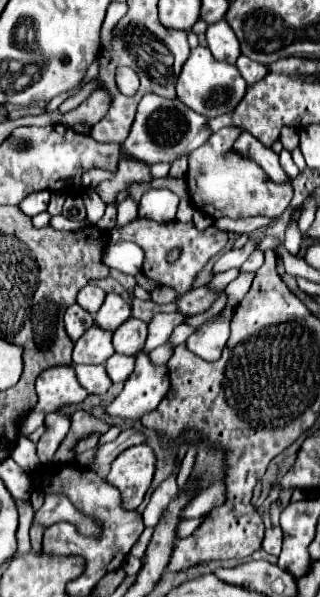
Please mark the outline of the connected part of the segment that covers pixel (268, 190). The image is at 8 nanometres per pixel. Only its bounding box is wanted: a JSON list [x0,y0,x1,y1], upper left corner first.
[186,127,293,219]

